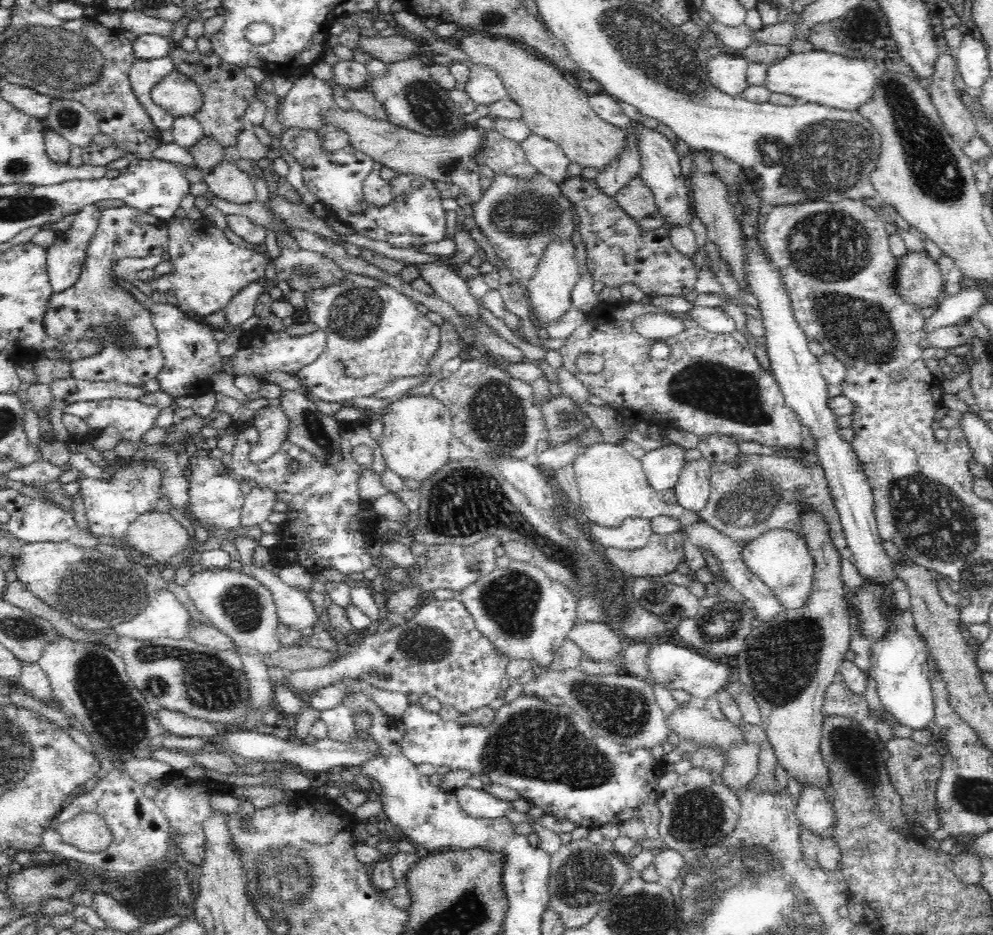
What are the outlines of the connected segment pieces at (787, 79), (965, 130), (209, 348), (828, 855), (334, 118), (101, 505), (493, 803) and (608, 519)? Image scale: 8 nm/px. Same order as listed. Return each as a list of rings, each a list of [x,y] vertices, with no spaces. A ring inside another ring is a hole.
[[[812,49],[792,53],[768,68],[764,85],[771,91],[795,96],[801,102],[813,102],[820,106],[858,111],[874,98],[880,74],[868,67],[868,62],[838,53]]]
[[[952,52],[940,53],[927,80],[928,93],[946,132],[952,134],[959,144],[968,144],[972,138],[976,138],[977,132],[971,113],[960,100],[958,80]]]
[[[146,256],[146,258],[125,257],[112,266],[112,275],[117,278],[116,284],[126,288],[142,305],[149,310],[153,325],[157,330],[158,344],[162,355],[164,355],[164,366],[156,380],[158,388],[164,394],[168,394],[174,401],[176,398],[198,397],[211,392],[211,382],[209,378],[222,372],[222,356],[218,353],[220,344],[214,337],[214,328],[209,324],[200,323],[190,319],[185,312],[182,312],[177,305],[170,303],[156,303],[133,283],[137,278],[137,273],[149,268],[154,268],[163,261],[163,256]]]
[[[801,825],[799,828],[801,852],[809,862],[816,862],[820,867],[820,874],[838,872],[838,860],[840,850],[833,837],[825,838],[821,834],[815,834]]]
[[[330,108],[322,114],[322,119],[324,125],[330,128],[346,129],[350,135],[350,146],[370,155],[375,162],[392,169],[397,175],[420,175],[434,182],[450,182],[457,186],[471,207],[482,200],[482,174],[477,171],[470,156],[481,149],[486,130],[476,124],[464,125],[447,135],[426,136],[390,122],[370,118],[356,109]]]
[[[136,455],[121,459],[125,467],[119,462],[110,462],[108,468],[103,470],[113,470],[109,481],[95,480],[94,478],[79,476],[80,494],[86,507],[86,518],[89,530],[95,536],[112,536],[112,538],[122,538],[125,536],[131,522],[135,518],[148,512],[148,510],[158,510],[159,512],[170,513],[174,505],[162,495],[160,491],[161,474],[151,462],[143,458],[143,455]]]
[[[464,786],[455,792],[458,808],[470,818],[500,818],[512,809],[512,801],[499,799],[484,789]]]
[[[603,441],[596,443],[576,457],[575,461],[575,484],[578,485],[580,494],[581,520],[585,525],[593,522],[593,524],[599,524],[606,528],[620,528],[627,518],[645,518],[650,521],[659,516],[670,516],[670,518],[680,521],[682,528],[684,528],[692,521],[700,519],[699,514],[683,508],[680,504],[668,504],[663,498],[663,492],[657,493],[654,487],[650,486],[641,459],[632,457],[621,445],[605,443]]]

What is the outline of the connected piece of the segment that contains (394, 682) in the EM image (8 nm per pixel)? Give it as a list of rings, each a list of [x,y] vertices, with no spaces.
[[[457,595],[447,599],[432,599],[422,604],[416,614],[407,615],[404,624],[394,626],[384,623],[379,631],[366,634],[362,640],[351,644],[344,656],[340,656],[336,662],[313,669],[289,670],[278,683],[283,683],[290,692],[305,695],[322,688],[340,686],[346,680],[361,682],[386,692],[400,692],[416,698],[428,696],[434,698],[443,708],[451,708],[460,715],[467,715],[472,710],[490,706],[492,700],[498,698],[510,659],[510,655],[499,650],[493,640],[478,630],[474,617]]]

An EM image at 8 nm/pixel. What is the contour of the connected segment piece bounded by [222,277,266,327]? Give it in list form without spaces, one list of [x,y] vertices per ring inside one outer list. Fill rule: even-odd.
[[[263,277],[251,286],[246,286],[244,290],[240,290],[240,294],[231,298],[231,301],[222,309],[228,325],[239,327],[250,316],[255,315],[256,301],[262,294],[264,286],[266,282]]]

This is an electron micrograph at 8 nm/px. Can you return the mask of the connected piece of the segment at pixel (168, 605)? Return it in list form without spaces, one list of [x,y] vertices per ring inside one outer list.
[[[168,589],[148,590],[148,606],[128,623],[113,626],[118,637],[134,641],[158,638],[186,639],[186,625],[192,616]]]

